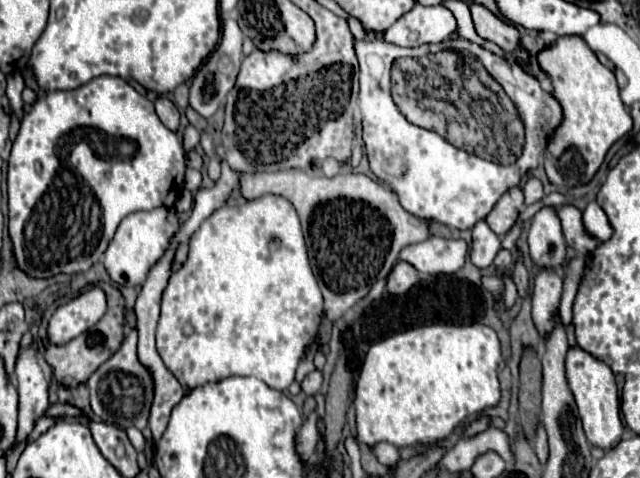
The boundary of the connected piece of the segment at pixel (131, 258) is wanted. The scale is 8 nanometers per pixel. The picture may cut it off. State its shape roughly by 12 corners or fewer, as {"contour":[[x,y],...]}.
{"contour":[[165,206],[119,224],[103,260],[119,286],[143,284],[179,220]]}

